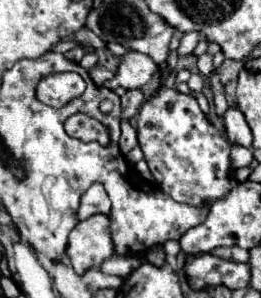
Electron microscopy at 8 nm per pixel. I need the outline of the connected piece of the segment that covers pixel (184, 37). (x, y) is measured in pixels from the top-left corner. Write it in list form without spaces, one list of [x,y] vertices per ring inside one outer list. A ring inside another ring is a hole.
[[[197,32],[181,34],[181,44],[179,44],[177,54],[179,54],[179,56],[189,56],[189,54],[193,54],[195,46],[199,44],[199,40],[201,40],[201,34],[197,34]]]

